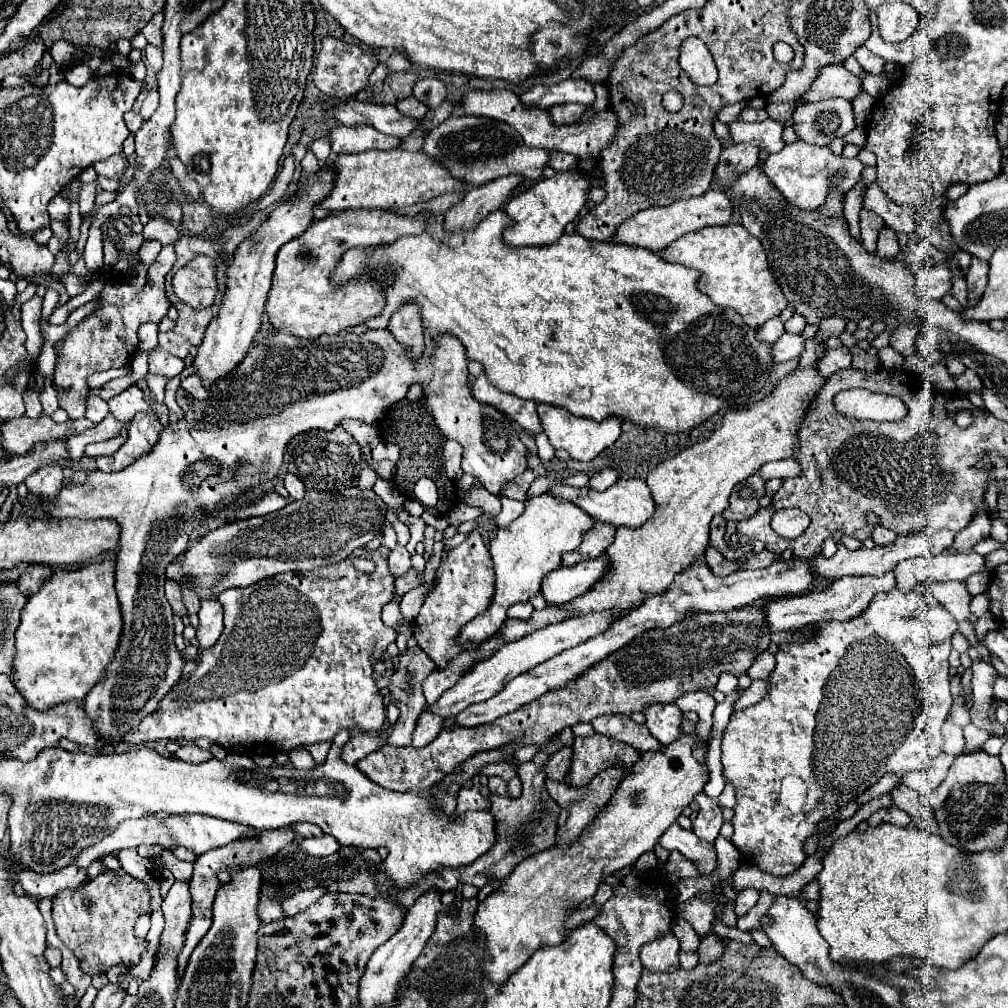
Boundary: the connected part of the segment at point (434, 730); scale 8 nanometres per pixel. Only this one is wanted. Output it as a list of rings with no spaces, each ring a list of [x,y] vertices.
[[[425,708],[417,718],[417,726],[413,732],[413,746],[415,748],[427,746],[441,732],[441,726],[443,726],[443,718],[435,716],[429,708]]]

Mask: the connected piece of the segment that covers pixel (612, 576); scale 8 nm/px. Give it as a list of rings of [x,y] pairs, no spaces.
[[[811,366],[807,370],[795,370],[793,374],[783,378],[779,382],[779,386],[761,402],[755,402],[753,406],[749,406],[745,410],[727,412],[723,416],[721,426],[711,434],[709,440],[683,450],[675,458],[665,460],[653,472],[649,472],[647,486],[657,504],[655,516],[639,528],[629,528],[629,526],[617,528],[611,546],[603,552],[603,556],[609,562],[607,574],[597,584],[593,584],[593,588],[589,588],[583,596],[569,600],[563,606],[563,610],[567,610],[569,616],[585,616],[585,614],[603,612],[609,608],[615,608],[617,614],[623,614],[625,610],[633,610],[633,608],[641,606],[647,598],[667,592],[673,578],[677,574],[681,574],[683,570],[687,570],[687,566],[691,566],[695,560],[699,560],[703,556],[703,552],[709,548],[709,534],[711,534],[709,522],[713,520],[715,514],[721,514],[729,506],[729,494],[731,494],[733,486],[737,482],[749,478],[751,474],[755,474],[755,470],[761,464],[793,456],[793,446],[797,444],[799,422],[807,414],[811,400],[821,390],[823,384],[825,384],[825,378],[821,378],[817,374],[815,366]]]

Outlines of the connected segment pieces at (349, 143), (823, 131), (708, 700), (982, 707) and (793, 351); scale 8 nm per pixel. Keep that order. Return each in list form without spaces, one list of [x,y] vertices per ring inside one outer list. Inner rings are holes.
[[[335,126],[325,134],[331,142],[331,152],[333,154],[345,154],[345,152],[365,152],[365,150],[393,150],[399,144],[399,138],[395,136],[385,136],[377,132],[371,126]]]
[[[845,98],[801,104],[793,114],[793,128],[799,138],[813,146],[829,146],[835,138],[855,128],[851,102]]]
[[[689,692],[683,694],[683,698],[675,701],[675,704],[683,710],[683,712],[697,712],[699,714],[699,722],[697,722],[697,734],[699,738],[707,738],[707,734],[711,732],[711,714],[715,708],[715,700],[711,694],[707,692]]]
[[[983,660],[973,662],[973,706],[971,706],[971,720],[975,726],[989,730],[993,736],[1003,736],[1005,728],[1001,724],[991,724],[987,710],[993,702],[993,682],[995,682],[995,668]]]
[[[785,332],[775,344],[773,344],[773,358],[775,362],[785,362],[791,358],[799,358],[805,350],[805,338],[803,332],[799,334],[791,334]]]

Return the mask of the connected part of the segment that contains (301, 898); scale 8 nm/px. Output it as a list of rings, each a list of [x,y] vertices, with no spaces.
[[[317,886],[317,888],[309,888],[309,890],[299,890],[297,894],[293,894],[291,898],[287,898],[281,908],[285,910],[285,916],[295,916],[299,912],[303,912],[305,908],[309,908],[311,904],[319,902],[321,896],[325,896],[329,890],[325,886]]]

